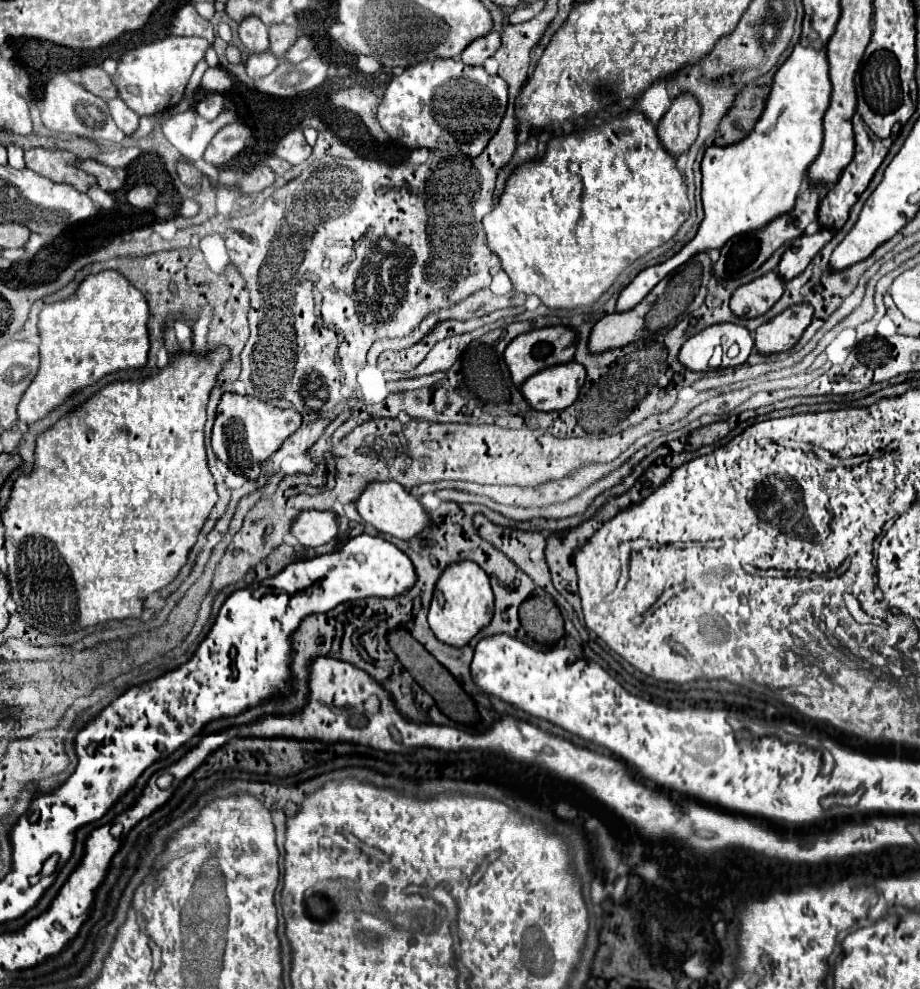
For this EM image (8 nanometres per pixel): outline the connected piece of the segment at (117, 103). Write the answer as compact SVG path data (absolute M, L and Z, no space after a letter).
M114 98L114 100L108 102L108 108L110 108L110 114L112 114L114 122L118 124L118 128L120 128L124 134L130 136L130 134L134 134L134 132L138 130L138 124L140 124L140 118L142 118L142 116L138 116L134 110L130 110L124 100Z

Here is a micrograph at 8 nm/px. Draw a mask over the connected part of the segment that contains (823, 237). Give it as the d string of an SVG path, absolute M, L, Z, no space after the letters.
M820 230L814 236L800 236L800 238L792 240L790 248L784 252L782 260L778 262L780 278L784 278L788 282L794 276L798 276L810 264L810 260L820 252L820 248L832 240L832 236L834 236L834 232Z

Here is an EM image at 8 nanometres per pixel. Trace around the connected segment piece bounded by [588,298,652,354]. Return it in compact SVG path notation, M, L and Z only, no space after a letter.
M642 300L636 308L628 312L614 312L604 316L592 326L590 338L588 338L588 350L590 354L602 354L606 350L624 348L632 344L636 338L648 336L650 332L644 326L644 316L652 308L652 300Z

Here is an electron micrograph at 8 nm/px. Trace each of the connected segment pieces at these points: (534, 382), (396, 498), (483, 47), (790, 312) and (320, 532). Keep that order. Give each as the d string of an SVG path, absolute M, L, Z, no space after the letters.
M578 362L546 368L522 384L526 402L538 412L558 412L574 404L586 380L586 370Z
M376 482L376 484L370 484L362 492L362 496L358 498L356 508L358 508L360 516L370 526L374 526L378 532L390 534L390 536L400 538L400 540L410 540L410 538L418 536L418 532L426 530L426 526L430 526L430 514L426 512L426 508L420 504L420 500L416 496L412 496L398 482Z
M490 32L488 36L482 36L478 40L474 40L464 52L462 52L462 62L470 64L470 66L480 66L484 64L486 58L494 56L494 52L500 48L502 40L500 40L500 32Z
M808 304L792 306L778 314L768 324L762 324L754 332L754 350L770 356L794 348L806 326L812 322L812 308Z
M302 512L292 524L292 534L300 540L302 546L322 546L338 536L340 522L334 512Z

